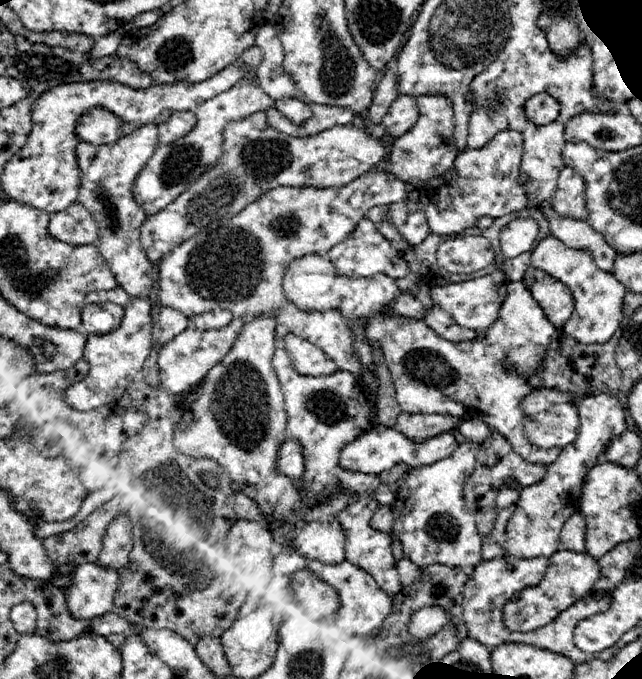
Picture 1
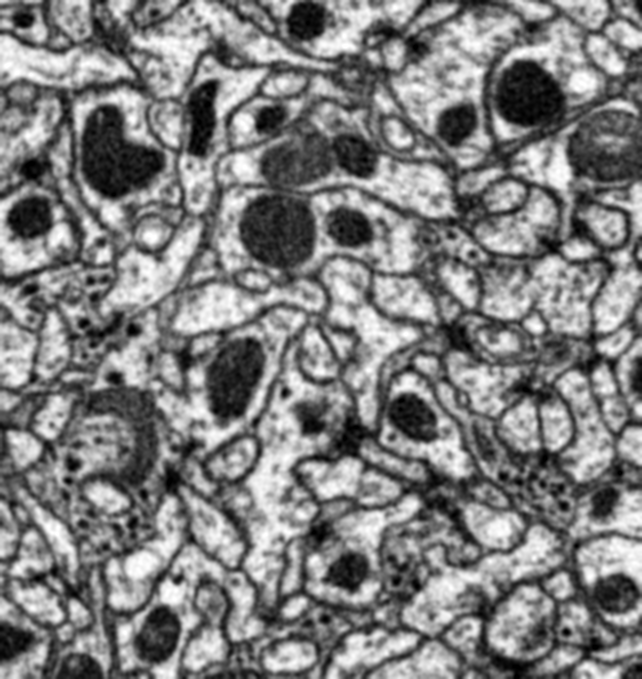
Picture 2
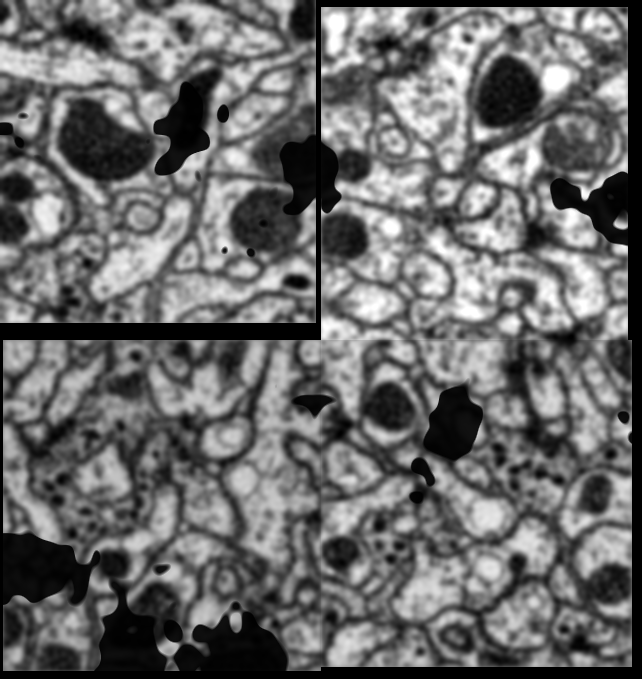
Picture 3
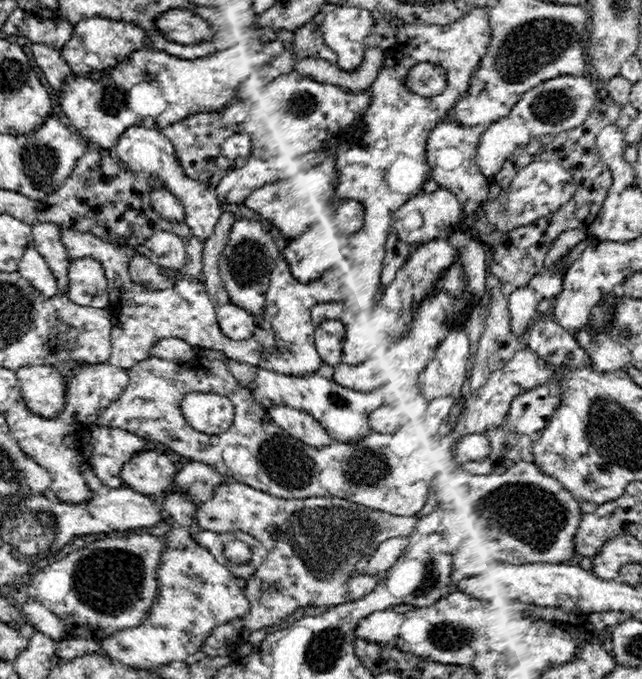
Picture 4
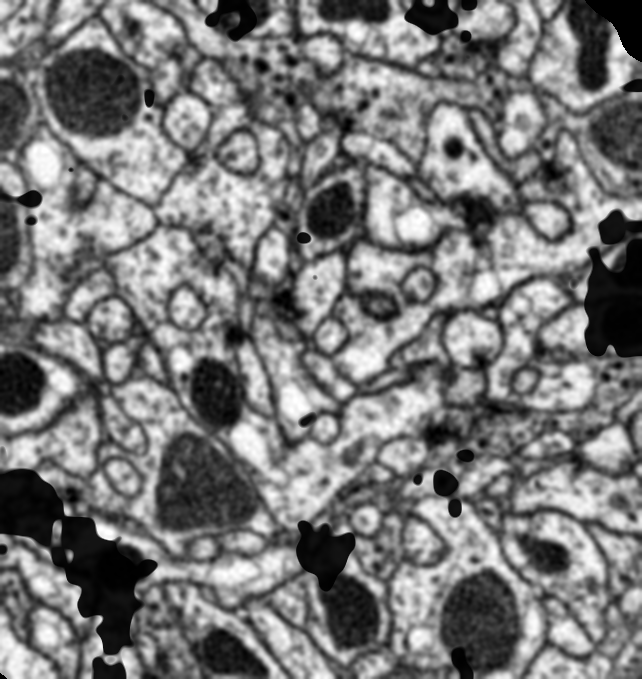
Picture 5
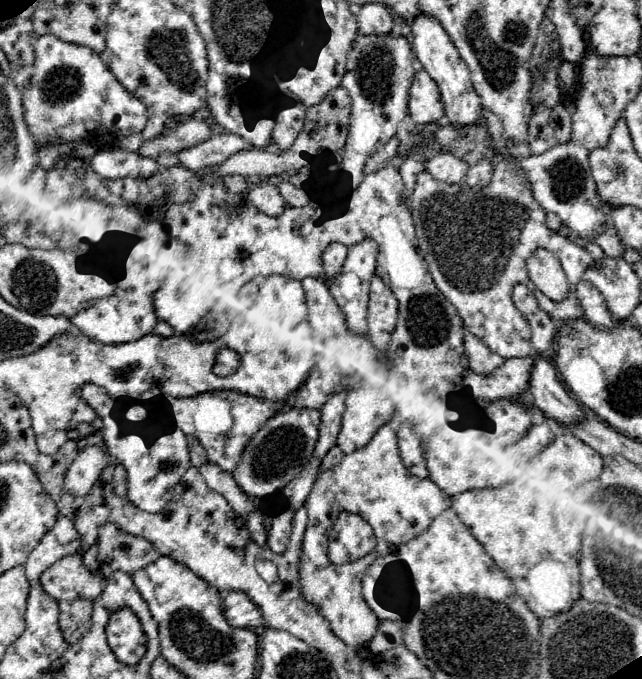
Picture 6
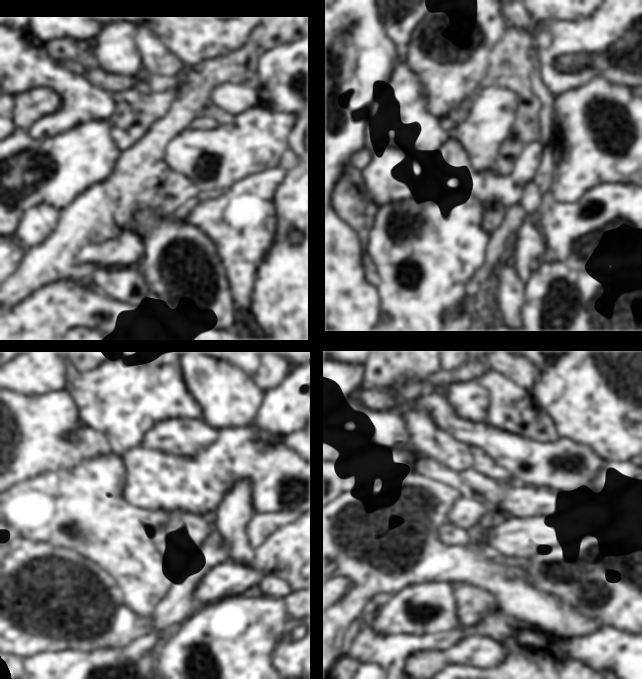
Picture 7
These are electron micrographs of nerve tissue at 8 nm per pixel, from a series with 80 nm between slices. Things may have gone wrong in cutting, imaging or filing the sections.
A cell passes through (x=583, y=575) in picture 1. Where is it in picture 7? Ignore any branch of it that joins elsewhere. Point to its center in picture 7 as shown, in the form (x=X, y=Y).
(x=117, y=54)

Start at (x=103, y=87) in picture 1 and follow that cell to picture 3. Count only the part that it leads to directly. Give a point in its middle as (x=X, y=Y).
(x=106, y=10)

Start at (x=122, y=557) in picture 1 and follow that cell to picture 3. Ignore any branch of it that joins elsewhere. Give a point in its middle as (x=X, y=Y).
(x=79, y=380)

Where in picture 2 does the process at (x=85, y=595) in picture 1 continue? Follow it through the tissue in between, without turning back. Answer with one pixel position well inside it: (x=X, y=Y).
(x=24, y=448)

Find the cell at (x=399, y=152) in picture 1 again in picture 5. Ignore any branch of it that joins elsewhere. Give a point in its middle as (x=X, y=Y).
(x=99, y=284)

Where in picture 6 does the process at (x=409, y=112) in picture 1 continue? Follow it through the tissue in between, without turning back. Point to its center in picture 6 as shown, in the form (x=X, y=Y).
(x=505, y=421)

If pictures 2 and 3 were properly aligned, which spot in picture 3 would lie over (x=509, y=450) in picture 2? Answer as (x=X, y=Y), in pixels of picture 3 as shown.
(x=496, y=433)

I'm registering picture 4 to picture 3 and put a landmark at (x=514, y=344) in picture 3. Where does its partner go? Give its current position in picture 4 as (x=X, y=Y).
(x=120, y=323)

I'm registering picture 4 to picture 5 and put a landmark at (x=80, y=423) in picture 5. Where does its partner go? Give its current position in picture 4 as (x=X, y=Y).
(x=195, y=576)

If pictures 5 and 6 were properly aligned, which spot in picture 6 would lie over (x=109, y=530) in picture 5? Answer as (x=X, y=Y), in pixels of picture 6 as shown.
(x=570, y=220)

